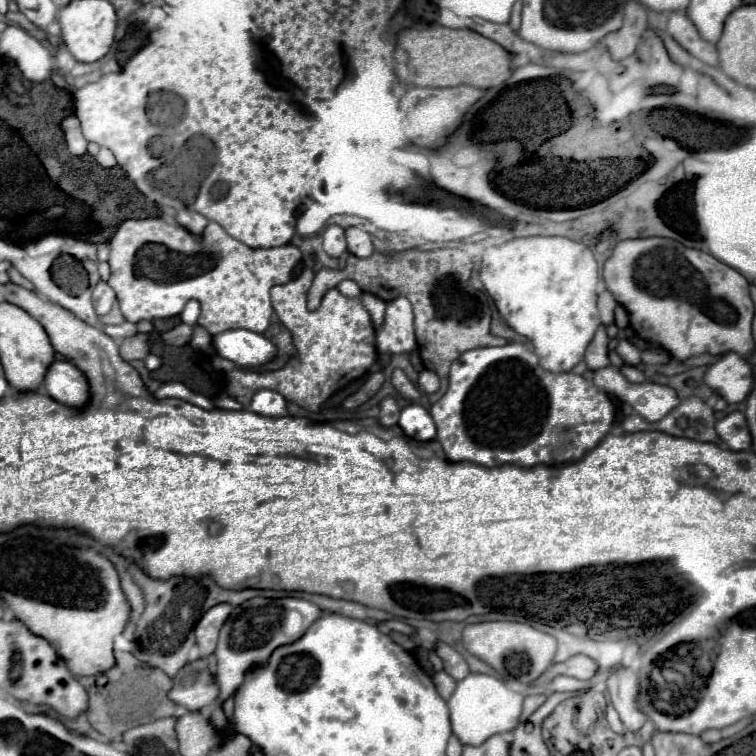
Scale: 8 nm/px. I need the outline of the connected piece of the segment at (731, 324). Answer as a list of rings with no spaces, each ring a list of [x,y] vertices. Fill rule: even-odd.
[[[657,236],[621,240],[603,266],[603,280],[615,302],[627,310],[633,332],[637,332],[643,340],[665,348],[677,360],[687,360],[697,354],[719,356],[725,352],[735,352],[741,358],[747,358],[755,350],[755,340],[751,336],[755,308],[749,296],[749,282],[735,268],[719,262],[707,252]]]

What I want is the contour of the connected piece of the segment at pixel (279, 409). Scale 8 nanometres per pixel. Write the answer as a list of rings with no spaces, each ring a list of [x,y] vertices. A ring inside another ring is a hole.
[[[259,390],[253,396],[249,410],[257,412],[261,416],[269,416],[269,418],[281,418],[281,416],[287,416],[287,402],[279,392]]]

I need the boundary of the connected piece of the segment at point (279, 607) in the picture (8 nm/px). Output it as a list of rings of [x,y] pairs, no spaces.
[[[257,596],[233,608],[233,612],[229,614],[229,618],[225,620],[219,632],[219,642],[215,648],[217,684],[221,688],[221,694],[205,710],[215,728],[221,730],[229,726],[225,714],[221,712],[221,704],[245,682],[245,676],[253,668],[265,668],[275,648],[299,640],[305,634],[305,630],[311,626],[311,622],[315,622],[319,616],[323,616],[323,610],[319,610],[313,602],[307,602],[303,598],[259,598]]]

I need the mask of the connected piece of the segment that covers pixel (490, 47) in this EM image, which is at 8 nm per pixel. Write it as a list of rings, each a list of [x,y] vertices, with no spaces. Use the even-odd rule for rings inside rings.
[[[429,26],[425,30],[407,28],[399,34],[399,44],[395,50],[397,60],[397,78],[403,80],[405,86],[475,86],[481,90],[499,86],[511,78],[511,58],[513,54],[507,52],[497,42],[473,32],[473,30],[453,30],[445,26]]]

